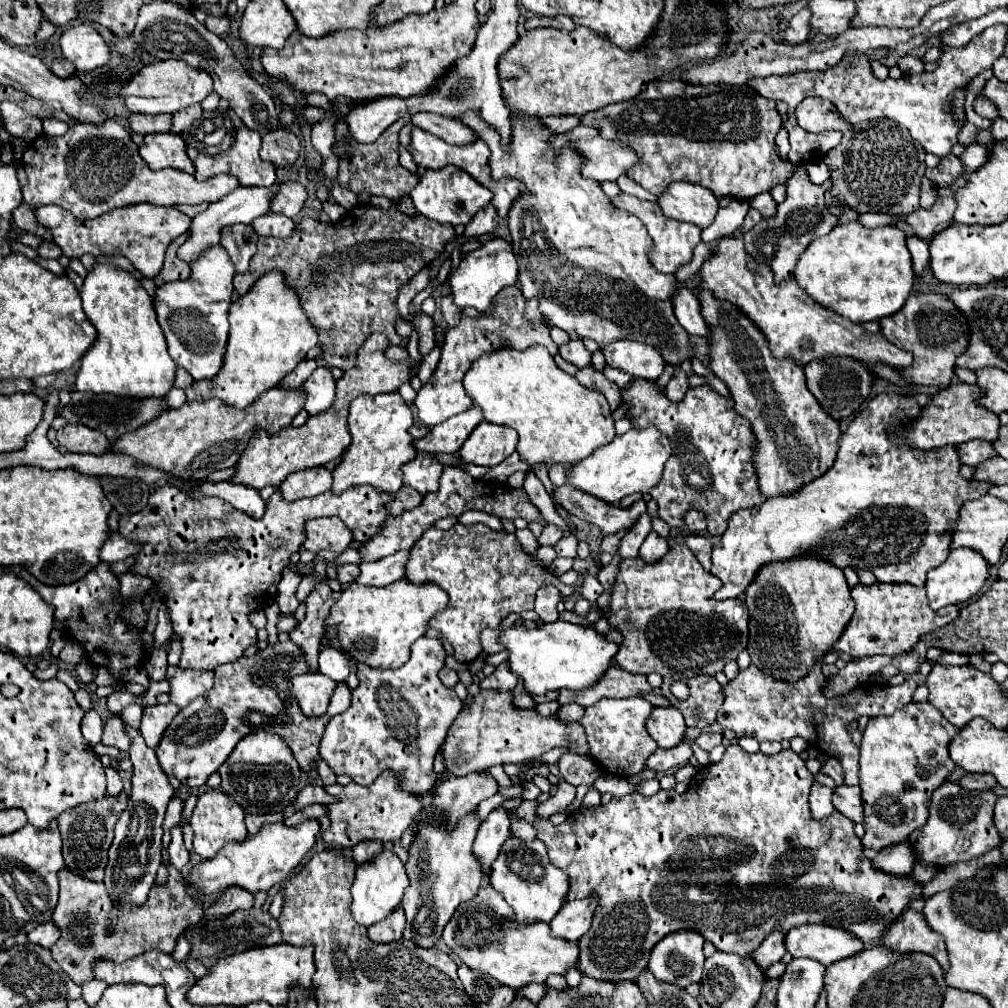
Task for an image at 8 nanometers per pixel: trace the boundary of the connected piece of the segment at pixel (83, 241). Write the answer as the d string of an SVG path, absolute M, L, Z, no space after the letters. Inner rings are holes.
M135 204L129 208L119 208L107 212L105 216L97 216L93 220L77 220L75 216L69 216L69 212L57 206L41 206L35 212L35 218L43 228L51 232L53 242L61 248L61 252L67 258L81 258L83 254L93 254L93 256L121 254L143 276L149 278L153 278L161 270L167 246L179 234L187 232L191 224L191 218L179 212L177 208L165 208L153 204Z

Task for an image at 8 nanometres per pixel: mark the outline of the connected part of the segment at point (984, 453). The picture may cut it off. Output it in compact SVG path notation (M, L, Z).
M971 440L969 444L957 444L957 454L959 454L959 460L967 466L977 466L981 464L983 460L995 456L995 450L989 442L985 440Z

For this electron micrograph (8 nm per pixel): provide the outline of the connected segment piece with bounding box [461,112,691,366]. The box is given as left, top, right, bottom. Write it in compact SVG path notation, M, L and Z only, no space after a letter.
M467 112L461 116L463 124L473 128L479 138L485 140L485 144L491 150L491 172L495 180L501 178L517 178L523 182L529 190L529 194L523 194L509 210L509 230L511 230L511 246L517 256L519 264L519 288L525 294L525 298L537 296L539 308L553 326L571 332L575 330L581 338L593 338L599 346L605 346L613 340L629 338L637 342L645 342L651 346L657 346L665 358L665 362L673 362L675 366L683 360L691 358L689 348L689 336L677 322L671 306L671 290L675 286L675 276L661 274L653 268L653 264L647 258L647 252L651 248L651 238L641 224L631 214L625 214L621 210L615 210L609 202L609 198L599 188L599 182L583 178L579 174L581 158L569 150L563 148L559 152L547 150L545 142L553 134L549 128L541 126L537 118L513 118L513 142L511 142L511 154L505 154L499 146L499 134L487 126L477 112Z

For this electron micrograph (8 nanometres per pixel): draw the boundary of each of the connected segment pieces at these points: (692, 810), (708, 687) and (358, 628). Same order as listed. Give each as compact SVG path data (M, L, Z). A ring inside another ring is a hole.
M727 746L723 758L717 764L705 766L697 772L697 776L691 778L689 788L685 794L677 794L675 790L659 790L655 796L641 796L641 794L627 794L623 798L613 798L609 804L601 804L595 808L579 808L575 812L571 812L567 816L567 820L561 826L553 826L549 820L539 818L537 816L537 806L539 803L521 802L517 808L513 808L511 812L515 816L519 816L525 822L531 822L537 828L537 838L545 842L547 850L549 850L549 860L553 866L561 868L563 872L567 872L569 876L569 896L565 896L565 902L571 900L581 900L587 896L597 896L597 910L593 916L593 924L589 928L587 934L583 934L579 938L579 946L581 946L581 956L577 962L577 968L581 970L581 974L597 978L597 980L607 980L607 982L623 982L623 980L637 980L637 976L647 968L649 962L649 954L653 950L653 946L663 940L667 934L679 932L679 930L693 930L699 932L705 940L713 942L717 950L721 952L735 952L741 956L751 956L755 948L761 946L763 938L771 932L771 930L791 930L795 926L801 924L813 924L813 922L823 922L829 926L837 926L837 928L845 928L849 932L853 932L857 938L861 938L865 944L867 942L877 942L879 936L885 932L885 928L905 910L905 906L909 906L909 900L921 894L921 884L911 878L895 878L895 876L887 876L879 870L875 870L871 866L871 862L863 856L863 848L861 842L857 846L857 834L853 830L853 822L849 818L845 818L843 814L835 812L831 814L827 820L813 820L811 812L809 812L809 788L811 788L811 772L805 768L805 762L799 758L799 754L795 754L791 748L781 750L775 756L765 756L761 752L757 754L747 754L741 746Z
M665 676L663 678L663 684L661 684L661 692L663 696L675 706L681 710L681 714L685 716L685 724L689 728L709 728L713 722L715 722L715 716L717 716L717 710L721 708L723 704L723 696L721 696L721 684L713 678L713 676L693 676L687 682L687 686L691 688L691 694L687 700L677 700L671 692L669 692L669 686L671 682L677 680L677 676ZM699 706L701 712L703 712L703 718L697 720L693 716L693 708Z
M405 578L383 586L353 584L341 590L337 602L325 620L325 636L329 644L351 658L353 662L367 664L379 670L397 670L409 660L411 644L425 634L431 616L447 606L447 592L433 584L415 586ZM329 628L337 628L329 634Z

